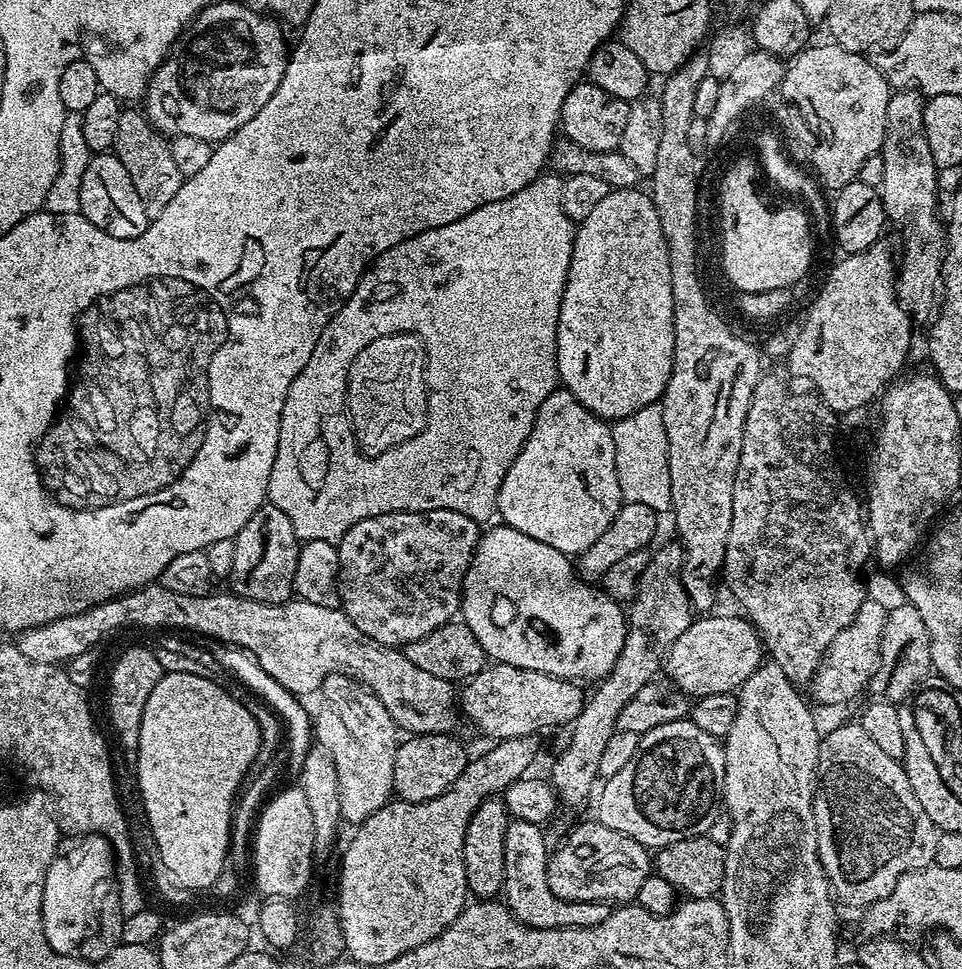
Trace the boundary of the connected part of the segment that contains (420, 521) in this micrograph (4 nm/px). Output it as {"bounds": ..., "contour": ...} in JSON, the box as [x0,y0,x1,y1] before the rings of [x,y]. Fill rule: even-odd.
{"bounds":[338,510,482,648],"contour":[[[426,510],[425,512],[387,512],[378,514],[374,518],[362,518],[338,541],[338,604],[348,615],[350,622],[362,630],[374,642],[382,642],[391,648],[400,648],[405,644],[410,644],[416,639],[428,636],[431,631],[438,630],[453,617],[457,615],[460,604],[460,590],[464,583],[464,575],[468,573],[468,567],[472,564],[472,557],[476,554],[476,543],[482,535],[482,528],[477,521],[466,518],[466,514],[458,514],[458,510]]]}

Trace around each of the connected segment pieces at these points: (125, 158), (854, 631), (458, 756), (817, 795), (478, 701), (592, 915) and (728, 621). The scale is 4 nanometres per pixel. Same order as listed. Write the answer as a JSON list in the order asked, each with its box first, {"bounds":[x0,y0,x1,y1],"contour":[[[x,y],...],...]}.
[{"bounds":[114,106,186,218],"contour":[[[136,106],[125,107],[120,113],[114,154],[122,162],[122,166],[126,166],[126,174],[130,174],[130,182],[134,182],[134,190],[138,190],[138,198],[142,198],[142,206],[149,218],[162,214],[162,210],[166,210],[170,198],[178,194],[186,178],[178,174],[171,143]]]},{"bounds":[810,598,888,704],"contour":[[[865,598],[852,621],[830,642],[820,665],[813,672],[810,681],[813,701],[816,699],[820,704],[844,704],[847,700],[854,699],[863,688],[869,687],[876,666],[880,663],[880,638],[887,617],[888,610]]]},{"bounds":[393,732,470,802],"contour":[[[426,732],[412,734],[408,740],[399,745],[394,758],[393,793],[401,800],[410,802],[426,802],[430,798],[438,798],[447,792],[449,786],[466,770],[470,756],[464,753],[457,737],[442,732]]]},{"bounds":[812,722,938,906],"contour":[[[859,722],[840,724],[823,733],[816,763],[812,805],[820,865],[824,867],[825,874],[834,885],[835,895],[841,901],[849,900],[861,906],[873,904],[894,890],[902,874],[913,872],[916,868],[927,868],[934,861],[938,835],[936,823],[930,814],[926,814],[926,810],[922,810],[922,802],[914,798],[914,790],[903,763],[884,753],[870,739],[870,734],[862,730]]]},{"bounds":[458,662,586,742],"contour":[[[495,662],[489,663],[487,666],[483,667],[476,676],[469,679],[467,683],[463,685],[465,687],[458,692],[458,708],[461,713],[464,712],[468,715],[468,720],[481,732],[484,736],[489,736],[489,741],[499,742],[501,740],[509,740],[510,738],[518,738],[519,736],[534,736],[540,733],[543,733],[543,728],[552,728],[555,724],[564,724],[564,726],[571,725],[572,721],[575,720],[577,714],[581,712],[584,708],[584,702],[586,699],[586,692],[583,692],[581,685],[579,683],[563,680],[557,676],[547,676],[542,674],[538,670],[522,670],[518,666],[510,666],[509,664],[498,664]]]},{"bounds":[502,820,613,929],"contour":[[[513,820],[508,823],[503,862],[504,886],[502,898],[509,910],[524,925],[534,929],[593,928],[598,922],[610,918],[613,905],[603,900],[591,900],[588,904],[558,898],[546,881],[550,846],[546,844],[541,825]]]},{"bounds":[666,614,762,698],"contour":[[[704,614],[693,619],[686,634],[674,642],[666,657],[667,679],[688,698],[735,693],[762,663],[760,634],[743,615],[712,615]]]}]

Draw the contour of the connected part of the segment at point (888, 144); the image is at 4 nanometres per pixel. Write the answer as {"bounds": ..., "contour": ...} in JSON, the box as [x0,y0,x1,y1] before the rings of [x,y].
{"bounds":[879,88,946,296],"contour":[[[901,88],[892,92],[890,106],[886,106],[886,134],[884,145],[879,150],[882,156],[882,182],[880,197],[884,203],[884,215],[889,221],[904,227],[908,235],[908,249],[904,252],[904,261],[898,264],[898,292],[904,296],[928,296],[932,288],[939,289],[944,274],[944,253],[946,251],[946,228],[936,217],[936,175],[938,169],[934,154],[930,154],[930,142],[926,142],[924,125],[924,106],[926,100],[915,88]]]}

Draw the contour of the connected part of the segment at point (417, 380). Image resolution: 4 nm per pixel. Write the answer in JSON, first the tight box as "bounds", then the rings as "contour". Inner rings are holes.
{"bounds":[348,332,428,456],"contour":[[[399,332],[398,334],[390,334],[389,336],[379,336],[374,338],[374,342],[370,342],[365,348],[357,354],[354,362],[348,371],[348,419],[352,422],[352,433],[356,436],[356,446],[361,453],[368,456],[381,456],[386,450],[390,450],[394,446],[398,446],[402,442],[406,442],[424,429],[426,426],[426,418],[428,417],[428,385],[426,383],[428,371],[426,370],[426,358],[424,357],[424,344],[419,336],[414,332]]]}

